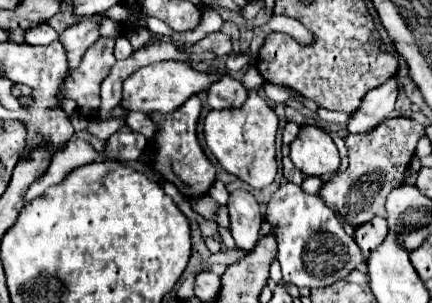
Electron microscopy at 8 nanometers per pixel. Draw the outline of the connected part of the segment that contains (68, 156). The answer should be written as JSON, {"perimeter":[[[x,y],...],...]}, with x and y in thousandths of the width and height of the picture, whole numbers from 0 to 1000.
{"perimeter":[[[162,452],[144,492],[125,498],[120,538],[109,564],[69,611],[58,644],[58,670],[97,644],[111,617],[144,601],[162,564],[171,564],[190,545],[204,545],[222,525],[227,525],[227,498],[218,498],[218,485],[208,472],[199,472],[194,459],[181,459],[181,452]]]}

